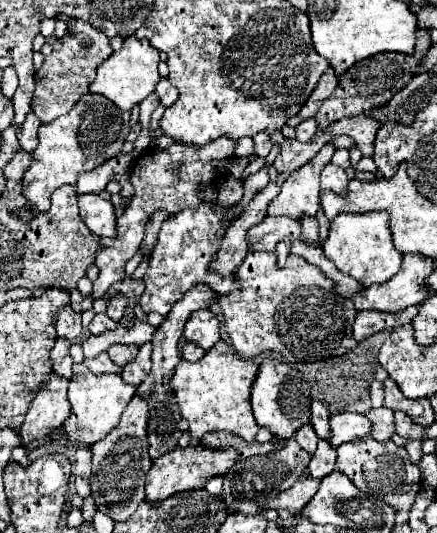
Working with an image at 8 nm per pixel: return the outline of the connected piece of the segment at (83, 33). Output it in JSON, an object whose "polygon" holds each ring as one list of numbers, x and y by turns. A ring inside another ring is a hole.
{"polygon":[[73,18,67,34,63,38,53,40,53,52,45,58,39,72,35,72,35,92,31,100,31,110,37,114,37,118,45,124,59,118,61,114,67,114,75,106,75,102,89,92,97,66,105,58,109,58,111,52,113,48,103,30,91,26,81,18]]}

